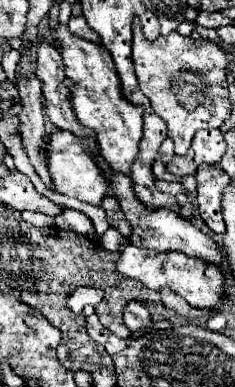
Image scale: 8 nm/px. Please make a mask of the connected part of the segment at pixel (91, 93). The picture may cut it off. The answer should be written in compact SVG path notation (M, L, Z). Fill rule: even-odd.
M58 25L54 37L60 39L62 57L66 65L66 75L76 83L74 93L70 95L74 113L78 121L96 133L96 141L100 145L100 155L104 161L114 167L114 173L130 175L130 167L136 161L142 139L142 113L144 107L130 103L122 93L122 83L118 79L116 67L112 63L110 53L86 39L78 39L68 31L66 25Z

